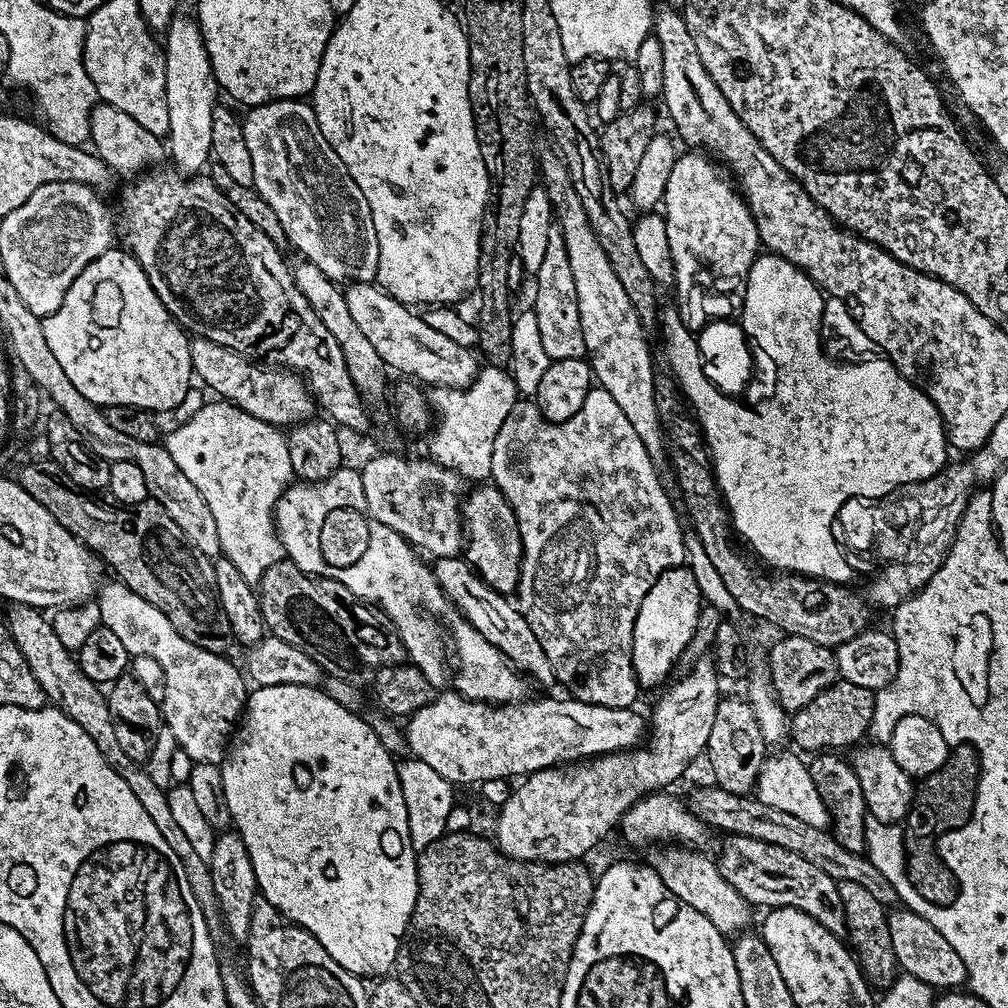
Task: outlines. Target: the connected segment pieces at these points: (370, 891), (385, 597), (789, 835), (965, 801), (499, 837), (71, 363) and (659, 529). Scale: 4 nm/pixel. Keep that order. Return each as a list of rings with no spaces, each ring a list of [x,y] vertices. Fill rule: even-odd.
[[[256,686],[251,689],[246,700],[246,711],[235,729],[228,745],[223,764],[220,765],[222,786],[226,790],[226,806],[232,815],[235,831],[240,833],[250,862],[254,866],[256,886],[259,895],[270,902],[288,920],[300,925],[342,966],[355,976],[383,977],[393,971],[400,942],[408,929],[416,901],[416,858],[418,853],[412,849],[410,826],[406,818],[406,802],[402,798],[402,786],[396,773],[398,764],[388,753],[388,748],[376,737],[376,732],[360,716],[355,716],[344,704],[339,704],[332,696],[317,686]]]
[[[341,470],[336,472],[330,478],[326,478],[322,482],[317,484],[305,484],[303,482],[295,485],[297,488],[291,489],[290,495],[287,499],[280,499],[276,504],[276,510],[274,513],[274,519],[278,529],[278,535],[280,537],[280,547],[283,555],[292,563],[298,565],[302,571],[308,573],[310,576],[324,576],[328,580],[337,580],[342,586],[346,586],[346,590],[350,590],[358,597],[359,600],[367,602],[369,605],[375,606],[383,615],[388,617],[396,628],[396,632],[400,636],[400,641],[404,644],[404,651],[407,659],[410,663],[422,670],[422,674],[426,674],[426,678],[431,682],[433,689],[436,690],[451,690],[456,692],[459,696],[465,696],[467,700],[483,700],[485,704],[494,704],[497,706],[503,706],[511,704],[513,702],[520,702],[525,699],[526,693],[524,693],[524,683],[526,683],[525,677],[521,675],[517,669],[513,668],[509,664],[508,659],[494,646],[490,646],[490,642],[486,642],[482,638],[482,634],[474,630],[474,626],[470,626],[470,622],[460,613],[456,608],[456,603],[448,598],[448,595],[442,590],[442,586],[436,580],[435,571],[431,567],[428,568],[419,560],[417,549],[413,548],[408,541],[402,539],[400,535],[394,530],[390,530],[390,526],[382,526],[382,522],[378,522],[374,517],[368,513],[368,507],[366,506],[366,494],[362,494],[362,478],[359,471],[347,471]]]
[[[715,786],[694,789],[686,796],[686,803],[709,829],[717,828],[720,834],[745,836],[758,842],[782,846],[782,850],[794,850],[794,854],[802,854],[806,862],[818,866],[818,870],[830,874],[830,878],[834,878],[837,882],[858,882],[858,886],[866,886],[866,890],[870,890],[870,894],[874,894],[874,898],[878,898],[878,902],[882,902],[885,906],[897,903],[894,886],[890,886],[890,882],[882,878],[878,866],[874,866],[874,862],[870,862],[867,855],[846,850],[833,838],[831,831],[818,826],[809,826],[808,823],[794,818],[794,814],[786,814],[786,810],[766,806],[766,802],[757,800],[755,795],[730,794],[730,790],[722,790]]]
[[[960,742],[949,751],[946,762],[941,768],[934,770],[934,774],[923,777],[915,785],[912,807],[908,809],[908,815],[902,821],[904,854],[906,857],[904,873],[908,875],[908,881],[915,895],[926,898],[927,900],[939,901],[941,899],[940,895],[947,888],[951,889],[953,887],[952,871],[944,864],[944,859],[939,854],[937,840],[952,828],[962,827],[971,818],[972,808],[976,804],[976,787],[979,781],[980,756],[971,744]]]
[[[711,659],[700,660],[681,680],[676,681],[660,698],[656,704],[656,709],[652,712],[652,720],[650,716],[650,739],[643,746],[637,746],[627,752],[609,752],[607,756],[595,757],[591,762],[580,762],[575,765],[573,772],[563,772],[565,769],[560,766],[551,768],[543,768],[537,772],[531,772],[529,776],[523,777],[519,781],[520,784],[509,791],[506,802],[499,805],[498,812],[500,817],[496,820],[496,836],[494,835],[494,843],[505,856],[509,856],[511,860],[529,860],[532,864],[561,864],[567,860],[580,860],[584,858],[587,852],[595,843],[603,841],[608,836],[607,832],[612,827],[619,825],[630,809],[635,806],[640,800],[646,796],[652,795],[653,792],[658,792],[667,789],[667,784],[672,784],[696,759],[705,755],[708,747],[708,739],[710,738],[710,729],[714,726],[714,710],[718,710],[718,702],[722,698],[720,692],[720,684],[722,685],[722,677],[716,670],[715,663]]]
[[[119,247],[109,248],[106,254],[99,256],[94,262],[90,262],[90,266],[86,266],[86,270],[82,270],[82,274],[78,274],[78,278],[74,278],[70,290],[66,290],[66,298],[62,298],[62,306],[58,306],[58,310],[54,310],[54,314],[43,317],[46,343],[50,345],[54,358],[58,358],[62,370],[66,370],[66,378],[70,378],[74,390],[78,390],[78,394],[82,394],[90,402],[101,406],[124,405],[143,408],[153,414],[168,412],[171,408],[178,407],[187,398],[188,383],[193,383],[194,380],[192,363],[190,362],[190,336],[172,319],[166,306],[162,306],[158,294],[154,292],[154,286],[150,286],[150,278],[146,278],[142,266],[132,257],[132,253]]]
[[[594,386],[586,394],[586,402],[582,402],[582,410],[578,410],[578,414],[574,414],[574,418],[570,418],[561,424],[552,424],[544,419],[544,415],[538,410],[538,406],[531,399],[517,399],[516,405],[510,410],[510,414],[506,414],[506,422],[502,422],[502,430],[498,430],[498,438],[494,438],[494,454],[492,455],[492,474],[491,483],[495,484],[500,492],[506,498],[506,502],[512,507],[512,512],[516,515],[516,525],[520,531],[520,586],[518,589],[518,607],[520,613],[526,618],[526,622],[530,622],[530,630],[534,630],[534,638],[538,638],[542,650],[546,650],[546,658],[552,667],[553,677],[557,681],[561,680],[566,687],[569,688],[571,695],[578,700],[585,700],[591,704],[598,706],[610,706],[611,708],[631,708],[637,702],[636,692],[638,693],[638,685],[636,675],[634,674],[634,666],[632,665],[632,639],[634,638],[634,624],[638,617],[638,610],[642,604],[643,598],[647,591],[654,586],[655,580],[662,575],[668,568],[678,567],[685,563],[684,558],[684,538],[685,529],[680,529],[680,520],[676,517],[678,512],[677,505],[670,502],[666,498],[665,491],[658,484],[657,475],[650,464],[650,457],[646,454],[646,447],[642,446],[642,441],[638,438],[630,424],[626,415],[622,414],[622,407],[614,402],[613,398],[606,389]],[[534,432],[544,432],[544,450],[536,450],[530,448],[530,438]],[[530,456],[534,462],[546,462],[552,464],[552,470],[542,476],[542,484],[536,486],[534,484],[534,496],[540,496],[540,502],[536,502],[536,498],[532,500],[530,494],[526,494],[526,470],[530,474]],[[542,488],[546,494],[546,502],[542,500]]]

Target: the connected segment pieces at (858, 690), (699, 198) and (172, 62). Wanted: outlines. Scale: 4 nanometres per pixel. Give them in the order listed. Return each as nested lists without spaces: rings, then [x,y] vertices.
[[[843,678],[837,679],[826,686],[826,690],[818,694],[818,698],[813,698],[811,702],[806,702],[806,706],[791,713],[787,735],[801,748],[801,753],[819,754],[829,750],[844,750],[840,748],[851,749],[863,741],[860,739],[864,735],[869,735],[875,705],[876,692],[873,689],[854,686],[854,682]]]
[[[688,150],[685,151],[685,153],[685,156],[684,153],[677,155],[676,161],[674,162],[674,170],[670,170],[670,178],[666,178],[666,190],[664,191],[664,199],[662,201],[662,215],[666,222],[666,238],[670,242],[670,254],[672,255],[674,285],[676,284],[676,288],[680,292],[688,292],[697,284],[698,287],[705,288],[708,292],[717,292],[720,296],[728,296],[731,292],[739,293],[741,289],[743,289],[744,281],[748,279],[750,266],[756,261],[757,255],[762,248],[760,235],[758,234],[758,226],[750,214],[747,202],[745,202],[743,196],[740,195],[739,187],[729,179],[725,169],[721,167],[715,159],[705,155],[703,151]]]
[[[177,16],[166,29],[164,41],[164,69],[166,70],[166,100],[170,117],[168,154],[176,162],[175,171],[191,178],[201,173],[204,164],[211,159],[211,119],[218,106],[220,91],[205,48],[204,35],[199,23],[193,18]]]

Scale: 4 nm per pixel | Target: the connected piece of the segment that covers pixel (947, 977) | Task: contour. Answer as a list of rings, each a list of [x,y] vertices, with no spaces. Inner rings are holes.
[[[896,906],[888,912],[890,946],[894,946],[897,965],[907,975],[926,982],[934,990],[960,990],[965,987],[968,975],[962,958],[958,958],[954,946],[911,908]]]

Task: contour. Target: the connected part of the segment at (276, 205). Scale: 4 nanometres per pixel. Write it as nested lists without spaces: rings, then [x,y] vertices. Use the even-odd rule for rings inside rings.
[[[300,98],[271,100],[268,104],[249,107],[242,123],[246,146],[250,149],[250,162],[254,162],[252,187],[259,196],[266,198],[266,202],[270,202],[270,210],[278,214],[285,241],[289,245],[292,243],[305,261],[318,266],[330,280],[358,284],[375,281],[380,251],[374,218],[370,214],[370,202],[366,202],[366,194],[358,190],[358,182],[350,178],[346,162],[342,162],[338,154],[334,154],[334,146],[330,146],[330,142],[322,138],[322,130],[318,126],[318,118],[311,103]]]

